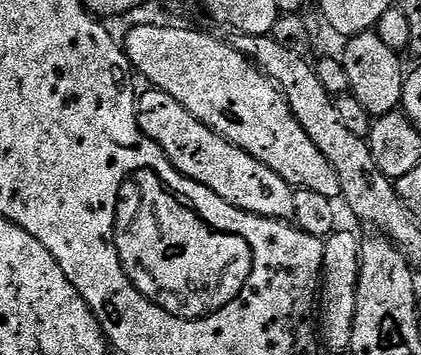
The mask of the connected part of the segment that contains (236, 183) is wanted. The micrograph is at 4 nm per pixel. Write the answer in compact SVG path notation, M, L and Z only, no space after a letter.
M148 88L136 99L136 119L140 131L154 140L166 152L166 156L190 180L218 192L226 204L234 204L240 210L257 214L260 218L294 219L296 190L278 172L266 168L254 156L250 156L234 143L227 142L221 134L202 124L166 92Z

